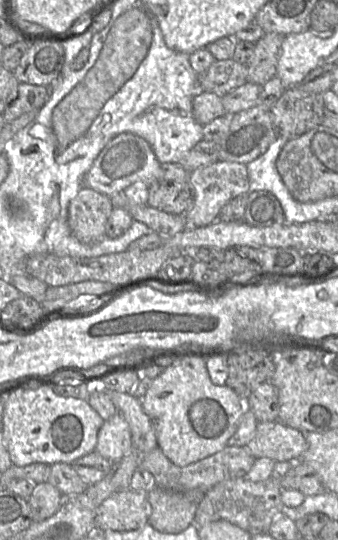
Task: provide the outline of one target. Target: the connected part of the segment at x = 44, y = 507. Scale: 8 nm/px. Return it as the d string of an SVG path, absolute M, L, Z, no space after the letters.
M49 482L39 483L28 499L33 522L40 522L54 515L64 502L63 494Z

